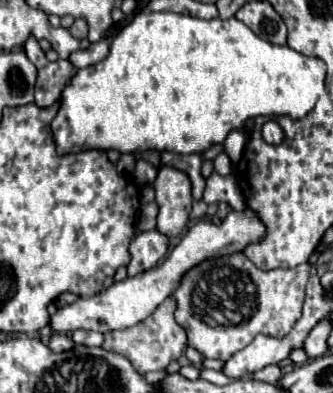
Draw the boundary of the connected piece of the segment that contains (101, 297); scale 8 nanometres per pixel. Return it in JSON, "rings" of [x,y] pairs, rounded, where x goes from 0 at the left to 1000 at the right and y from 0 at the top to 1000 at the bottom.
{"rings":[[[745,532],[691,537],[661,573],[643,573],[631,562],[601,562],[547,603],[547,613],[492,659],[486,674],[468,674],[402,705],[378,705],[372,715],[354,715],[276,756],[240,756],[210,776],[174,781],[174,791],[150,807],[150,832],[168,847],[216,847],[228,837],[324,847],[396,832],[426,812],[438,812],[498,756],[511,756],[511,746],[529,735],[529,720],[541,720],[553,690],[577,684],[589,669],[607,669],[613,659],[733,639],[745,618],[769,618],[769,608],[787,603],[793,603],[793,573],[781,567],[781,557],[769,557],[769,542]]]}

